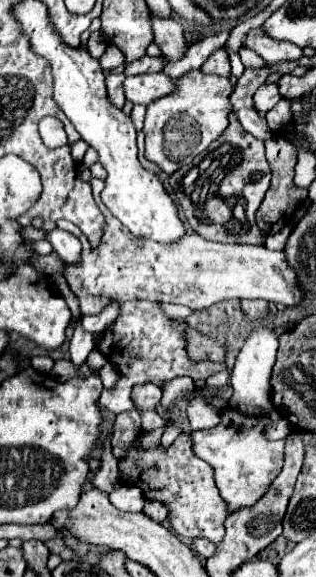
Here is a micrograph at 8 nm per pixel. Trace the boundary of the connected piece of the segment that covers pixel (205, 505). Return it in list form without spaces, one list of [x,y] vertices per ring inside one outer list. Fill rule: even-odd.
[[[179,435],[167,449],[161,443],[151,449],[143,449],[141,441],[135,439],[125,457],[119,459],[119,475],[121,481],[139,487],[145,499],[159,501],[167,507],[169,523],[177,535],[189,539],[209,539],[215,545],[223,541],[227,505],[219,497],[211,465],[193,453],[191,435]]]

